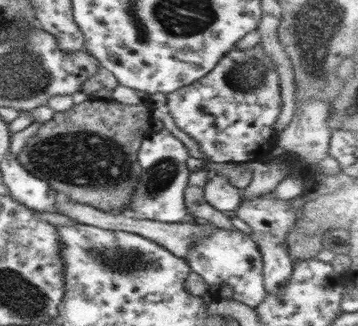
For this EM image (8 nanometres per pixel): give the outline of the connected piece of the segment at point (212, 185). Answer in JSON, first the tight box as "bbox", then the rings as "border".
{"bbox":[203,174,242,211],"border":[[[210,174],[203,189],[207,202],[217,211],[232,211],[242,205],[242,191],[233,187],[225,175]]]}

